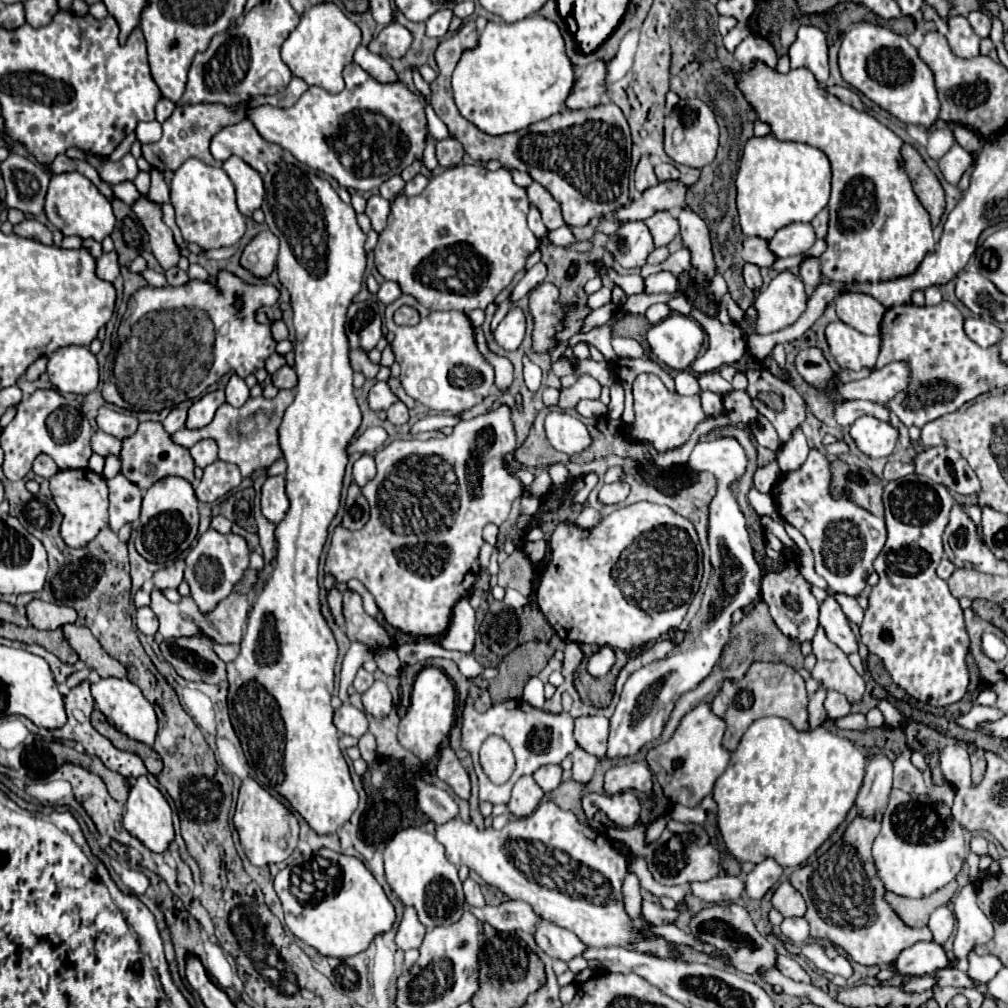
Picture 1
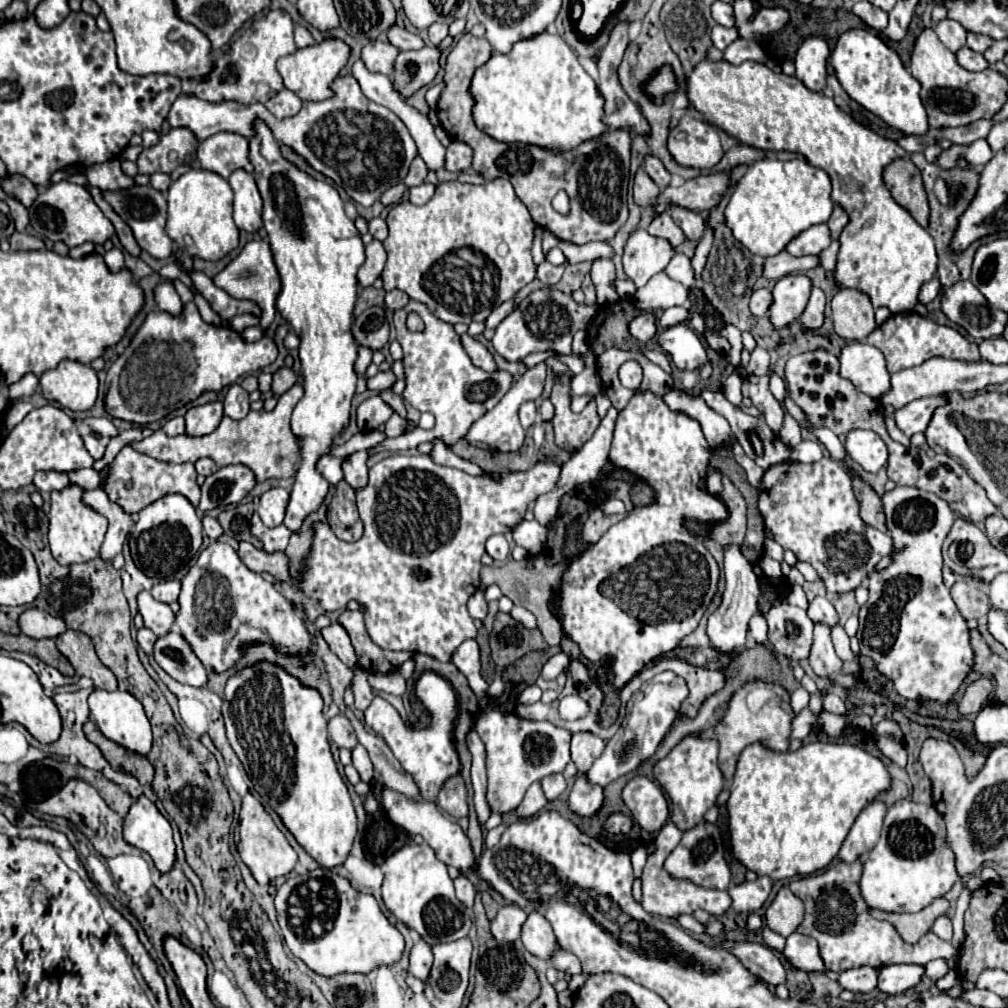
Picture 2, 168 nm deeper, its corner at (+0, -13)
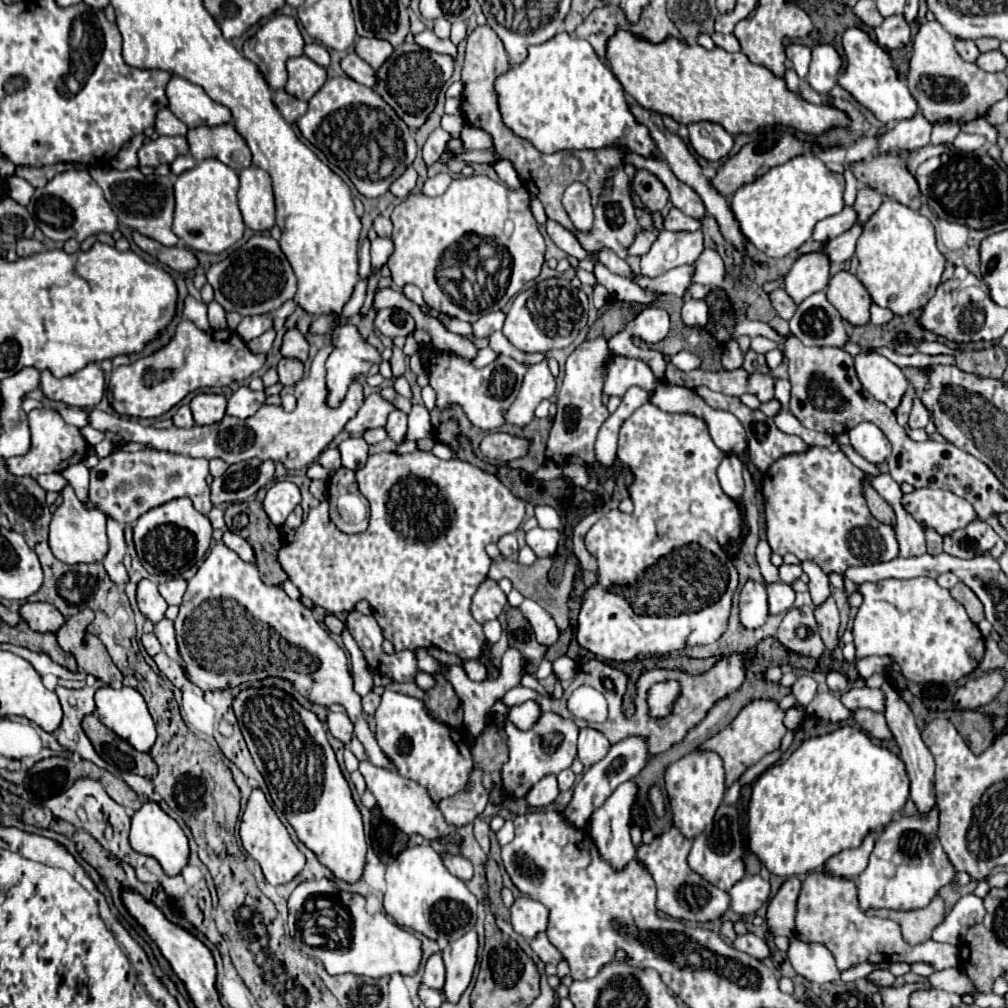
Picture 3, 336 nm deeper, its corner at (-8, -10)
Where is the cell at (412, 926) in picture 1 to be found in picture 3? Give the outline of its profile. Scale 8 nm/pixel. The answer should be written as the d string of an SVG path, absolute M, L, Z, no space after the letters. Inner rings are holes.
M436 952L428 958L426 966L424 966L424 976L422 976L422 982L430 988L436 988L442 992L442 986L444 986L444 962L442 962L442 956Z

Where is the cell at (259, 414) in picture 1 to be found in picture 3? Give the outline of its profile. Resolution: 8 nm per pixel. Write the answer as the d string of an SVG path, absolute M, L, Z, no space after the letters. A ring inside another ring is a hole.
M324 346L318 350L316 358L312 360L310 374L302 378L296 384L294 396L296 396L296 408L292 412L284 412L278 406L262 406L254 416L240 420L234 416L224 416L218 424L212 426L192 426L192 428L166 428L156 430L152 426L142 426L140 422L132 422L130 418L122 418L118 414L106 414L98 408L90 410L90 426L100 432L112 432L118 434L126 442L138 442L142 446L182 454L190 458L222 458L226 464L236 464L250 458L260 460L272 460L274 464L284 464L288 470L302 470L310 466L320 452L344 430L348 420L352 420L358 412L358 408L364 402L362 386L360 382L354 382L344 398L344 402L338 408L326 406L326 368L324 362L328 354L332 352L332 346Z

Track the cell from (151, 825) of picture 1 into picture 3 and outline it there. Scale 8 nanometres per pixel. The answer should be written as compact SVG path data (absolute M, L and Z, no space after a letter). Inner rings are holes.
M146 802L140 810L134 812L134 816L132 816L132 830L130 830L130 844L132 844L132 848L136 852L156 858L168 876L180 874L182 868L186 866L188 854L190 854L188 838L184 836L182 828L156 802Z

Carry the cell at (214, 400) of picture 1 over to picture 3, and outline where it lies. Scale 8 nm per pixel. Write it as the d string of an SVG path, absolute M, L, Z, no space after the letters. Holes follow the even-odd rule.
M198 394L192 402L192 414L194 422L198 426L208 426L208 424L218 424L218 420L224 418L226 414L226 404L228 400L218 394Z

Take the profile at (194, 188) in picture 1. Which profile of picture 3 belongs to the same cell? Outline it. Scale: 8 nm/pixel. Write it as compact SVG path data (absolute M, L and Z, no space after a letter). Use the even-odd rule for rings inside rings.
M216 158L198 162L192 170L182 172L174 184L176 212L172 232L192 250L220 254L236 244L244 234L242 214L238 210L238 172Z

